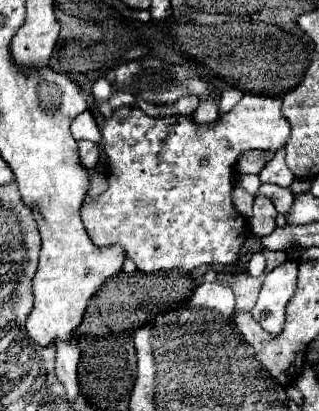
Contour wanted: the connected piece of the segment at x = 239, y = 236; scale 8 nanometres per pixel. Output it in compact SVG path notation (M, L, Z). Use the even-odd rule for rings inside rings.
M245 94L241 98L241 102L229 110L227 114L221 114L213 124L205 124L205 126L199 126L191 116L169 116L169 118L149 118L145 116L145 112L141 112L137 106L123 106L123 108L117 108L111 118L105 118L101 124L99 124L99 130L101 130L101 136L103 136L103 150L107 154L107 182L109 182L109 188L97 196L97 198L85 198L85 204L81 206L81 218L83 218L83 224L87 228L87 234L89 238L93 240L93 244L97 244L99 248L105 248L105 246L113 246L113 244L119 244L127 256L137 264L137 268L141 272L159 272L159 270L185 270L185 272L191 272L195 270L197 266L201 264L211 264L211 262L219 262L219 264L235 264L241 256L241 248L245 244L245 240L249 238L249 226L247 226L247 220L245 216L241 216L235 206L233 206L233 200L231 200L231 192L233 192L233 182L237 178L237 158L248 150L253 148L269 148L269 150L277 150L283 144L287 144L289 140L289 134L291 134L291 128L289 128L289 122L283 118L281 114L281 98L271 98L271 96L257 96L257 94Z

